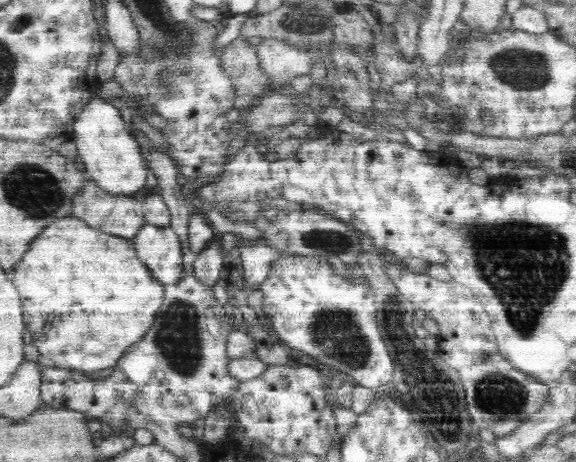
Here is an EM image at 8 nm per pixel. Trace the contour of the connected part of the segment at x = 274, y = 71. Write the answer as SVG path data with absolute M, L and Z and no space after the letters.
M276 38L263 39L256 46L260 67L269 78L274 80L274 88L288 90L288 80L304 74L310 75L313 54L306 48L290 45L288 41Z

